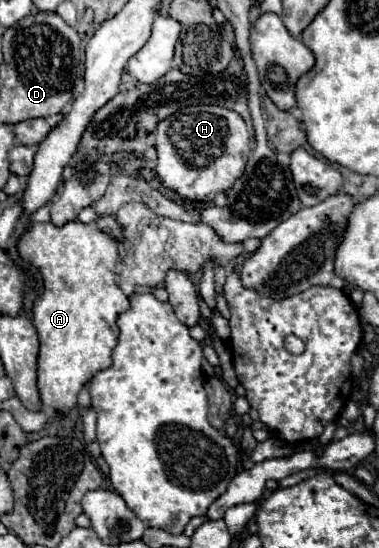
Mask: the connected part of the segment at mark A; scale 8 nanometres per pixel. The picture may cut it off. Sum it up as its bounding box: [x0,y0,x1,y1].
[17,221,129,413]

